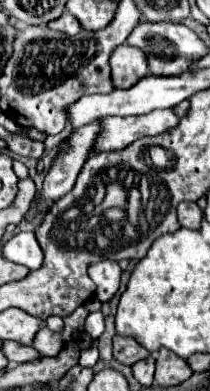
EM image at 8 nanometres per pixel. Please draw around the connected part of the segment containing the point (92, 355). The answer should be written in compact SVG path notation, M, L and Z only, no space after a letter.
M94 340L89 348L81 350L79 364L82 367L92 368L96 364L98 358L98 340Z

